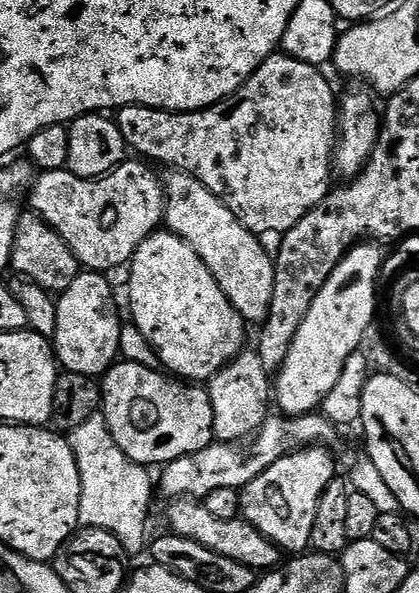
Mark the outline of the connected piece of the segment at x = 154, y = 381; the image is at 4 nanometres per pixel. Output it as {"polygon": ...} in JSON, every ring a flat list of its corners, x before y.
{"polygon":[[117,361,103,376,101,397,105,424,109,427,111,437,115,437,115,445,119,445,125,456,136,463,164,465,184,455,199,453,199,449,214,442,212,401,204,386,190,385,160,370,145,368,141,364]]}

